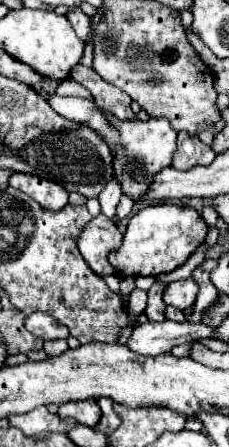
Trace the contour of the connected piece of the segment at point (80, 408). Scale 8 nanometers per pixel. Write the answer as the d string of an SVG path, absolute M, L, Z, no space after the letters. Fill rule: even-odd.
M87 399L87 401L67 401L63 405L59 405L59 417L71 417L83 425L93 427L99 417L101 417L101 409L97 407L95 399Z

